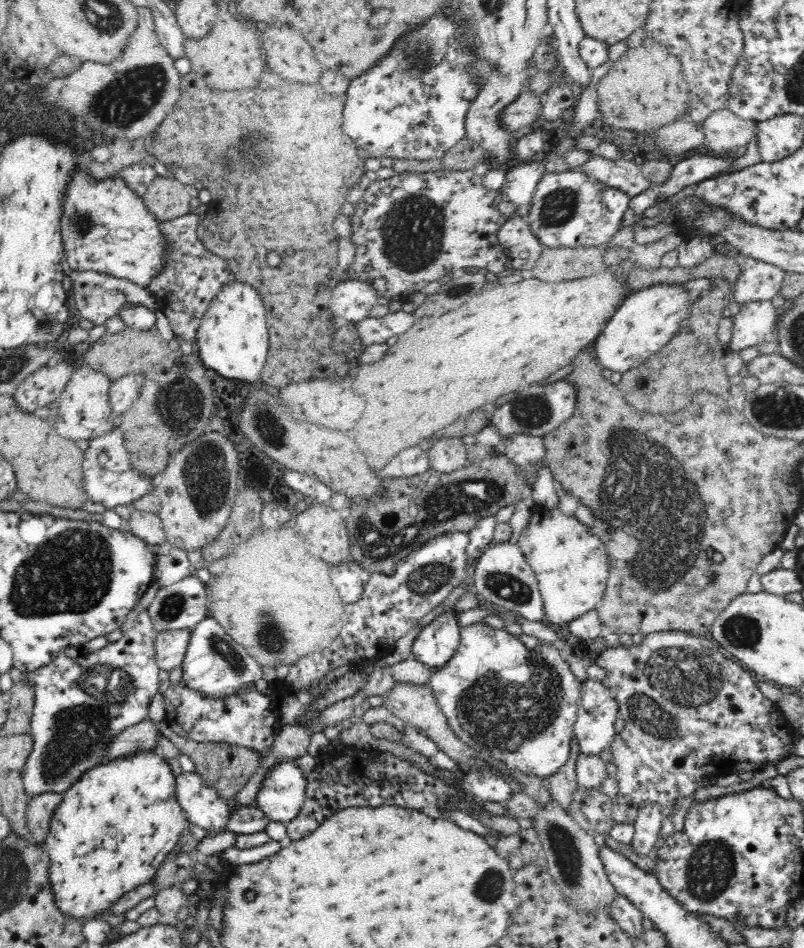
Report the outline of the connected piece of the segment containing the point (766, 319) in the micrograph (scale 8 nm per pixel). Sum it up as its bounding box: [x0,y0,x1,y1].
[728,300,776,350]

